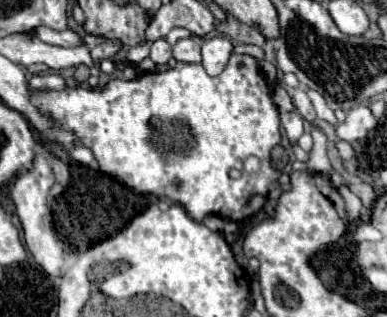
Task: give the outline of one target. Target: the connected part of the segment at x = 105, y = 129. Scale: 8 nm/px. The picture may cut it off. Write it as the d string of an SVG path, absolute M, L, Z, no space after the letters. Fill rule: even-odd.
M233 53L229 65L225 67L225 71L217 77L209 77L207 71L203 69L201 63L177 63L173 69L167 69L167 71L155 71L155 73L145 73L145 75L139 75L137 79L133 81L125 81L125 79L113 79L107 83L105 89L83 89L83 87L75 87L75 89L63 89L63 91L45 91L45 93L33 93L31 95L31 101L33 105L37 105L43 113L47 113L51 119L55 119L63 129L67 131L73 131L81 143L85 143L93 153L95 153L95 159L99 161L101 165L101 171L117 177L119 181L123 181L127 187L135 189L137 193L153 193L153 195L163 195L175 203L179 203L187 215L195 221L203 221L203 217L207 215L221 215L221 217L227 217L231 221L241 221L245 217L251 217L255 213L261 211L261 207L265 205L267 201L267 193L269 193L269 185L279 179L281 171L275 171L271 167L271 149L275 145L279 145L281 141L281 123L279 123L279 111L275 107L275 103L271 101L271 87L269 83L265 81L265 77L261 75L261 69L259 69L259 63L249 57L249 55L237 55ZM179 179L181 181L181 187L175 189L173 187L173 181Z

